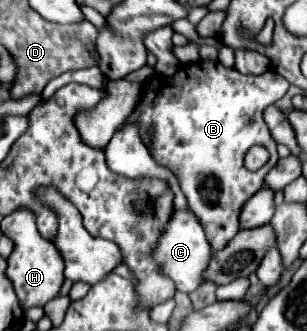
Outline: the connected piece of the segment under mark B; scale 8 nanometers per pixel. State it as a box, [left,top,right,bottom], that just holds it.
[117,60,289,248]

